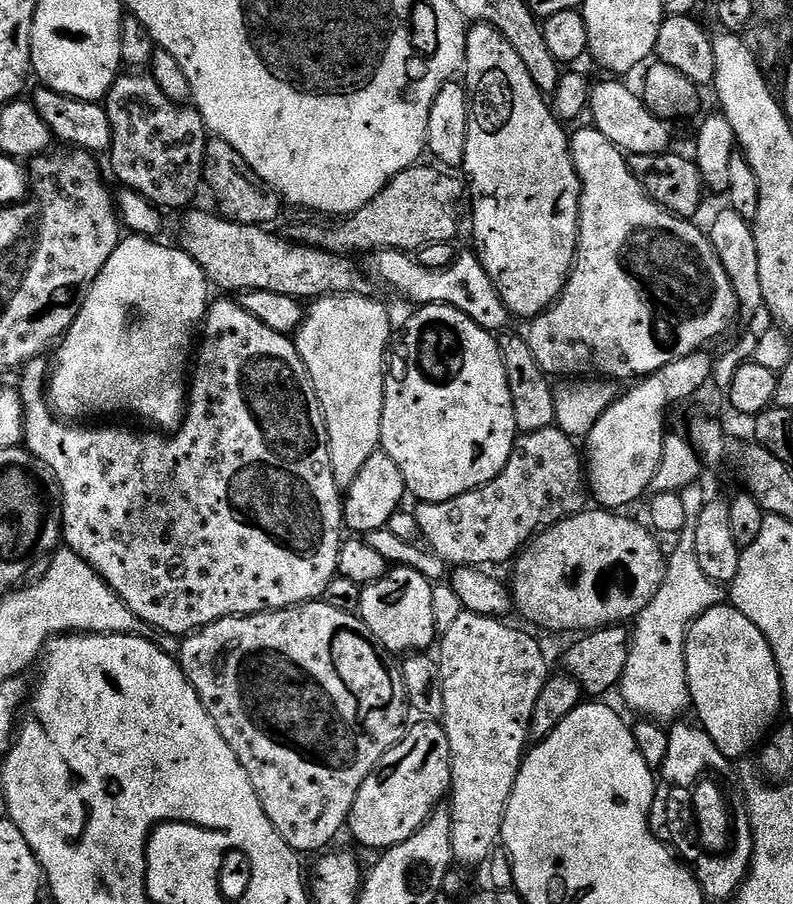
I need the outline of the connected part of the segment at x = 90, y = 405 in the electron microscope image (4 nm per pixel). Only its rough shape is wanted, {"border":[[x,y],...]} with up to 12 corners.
{"border":[[121,239],[59,345],[68,418],[172,430],[205,265]]}

